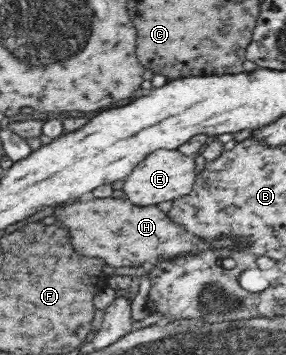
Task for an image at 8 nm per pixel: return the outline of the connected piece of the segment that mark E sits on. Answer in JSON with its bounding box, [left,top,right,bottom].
[124,149,197,207]

